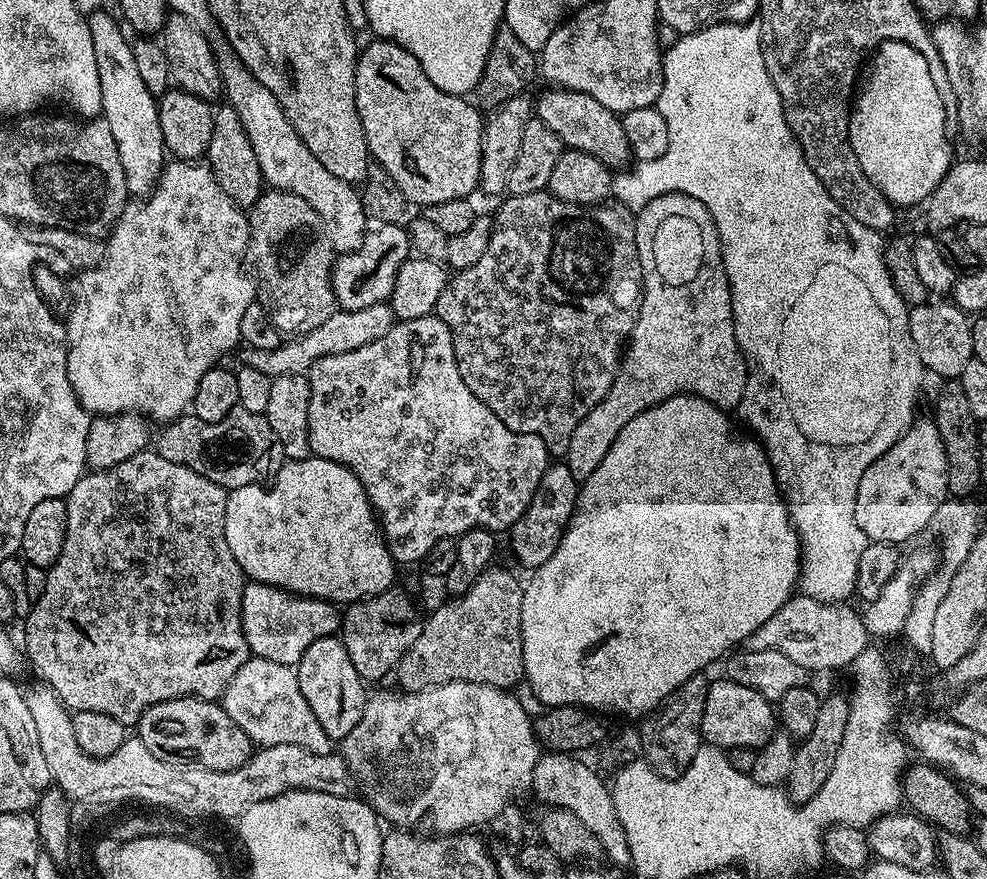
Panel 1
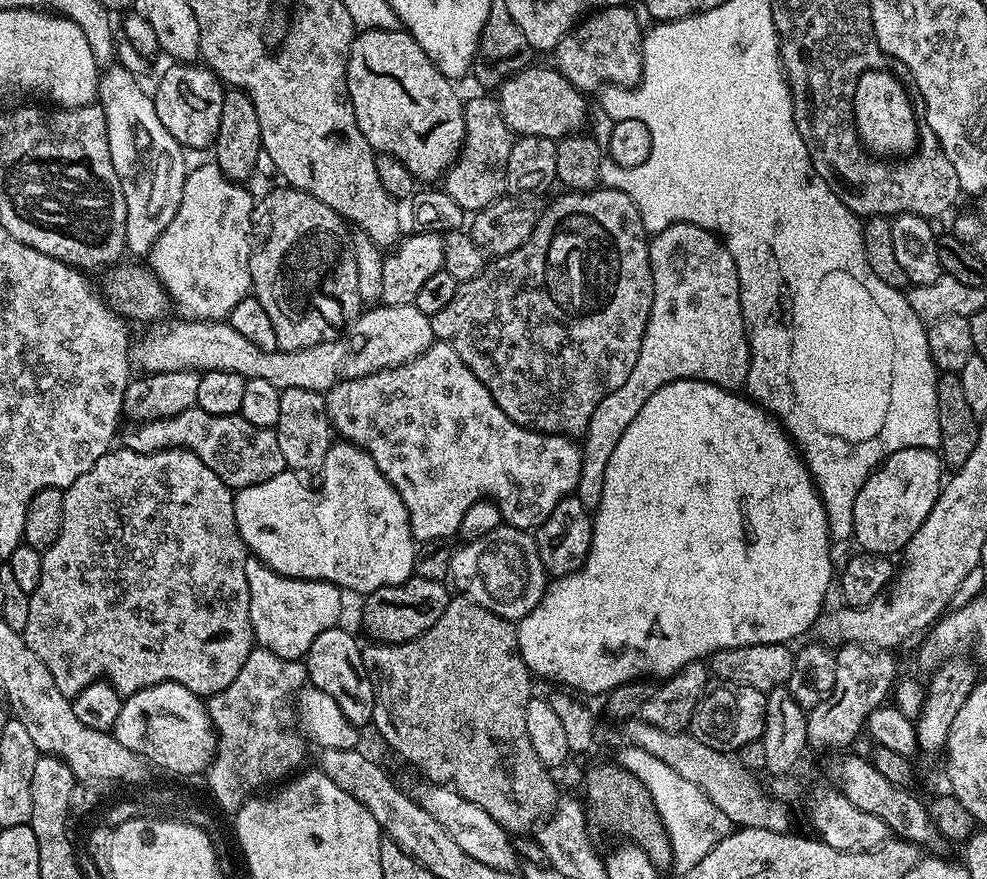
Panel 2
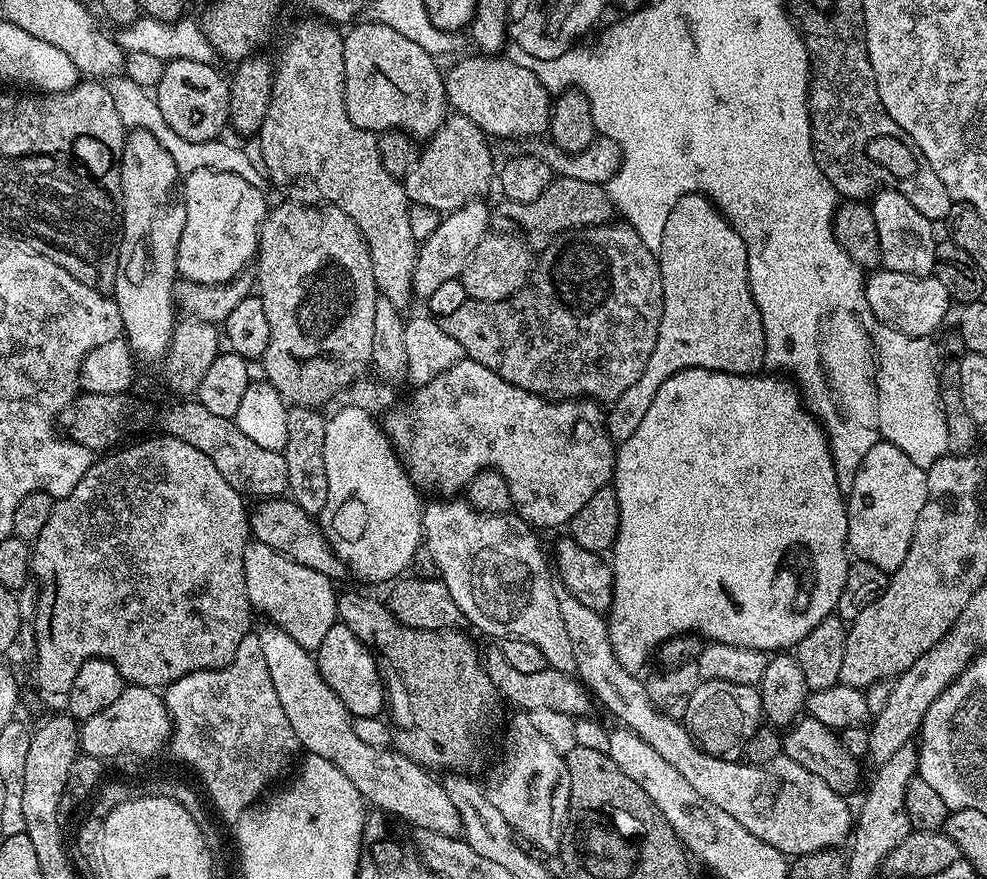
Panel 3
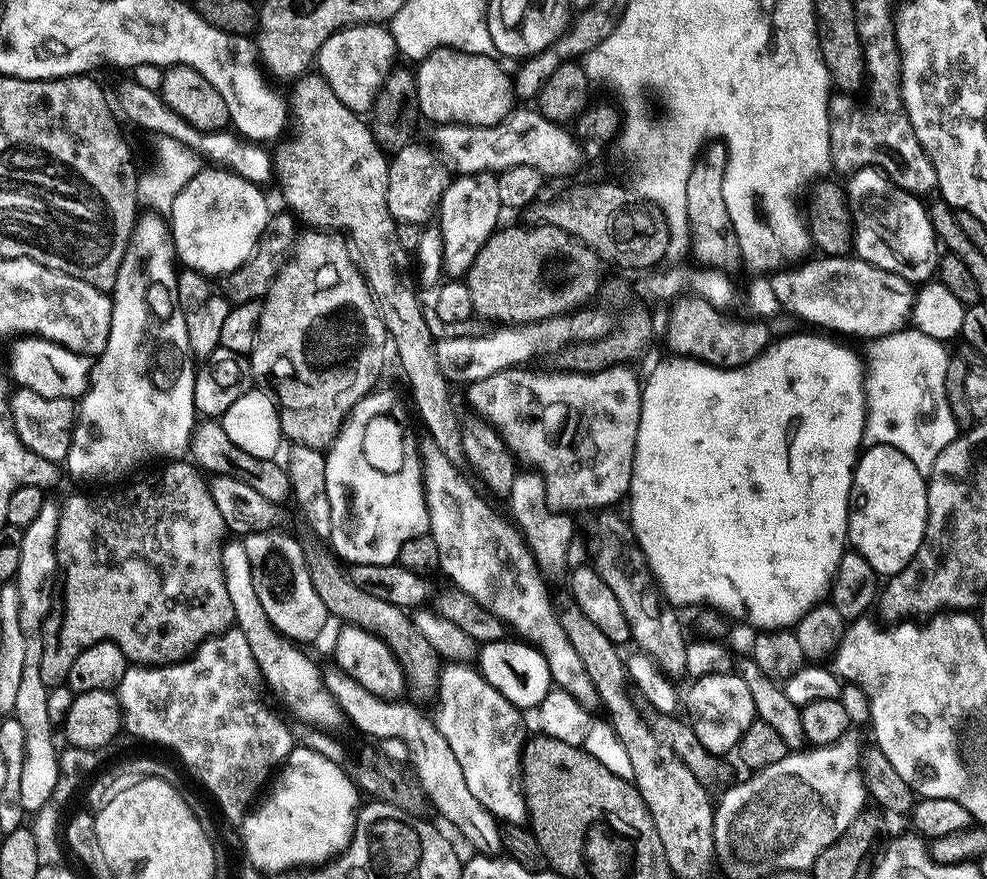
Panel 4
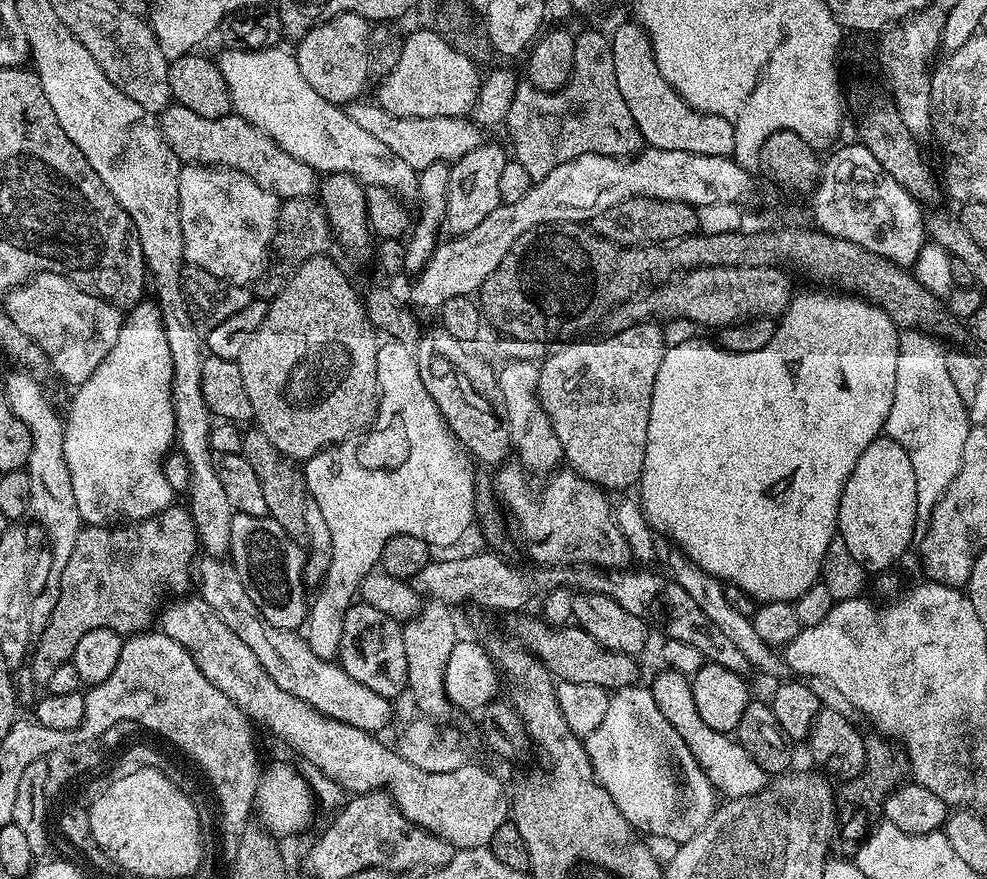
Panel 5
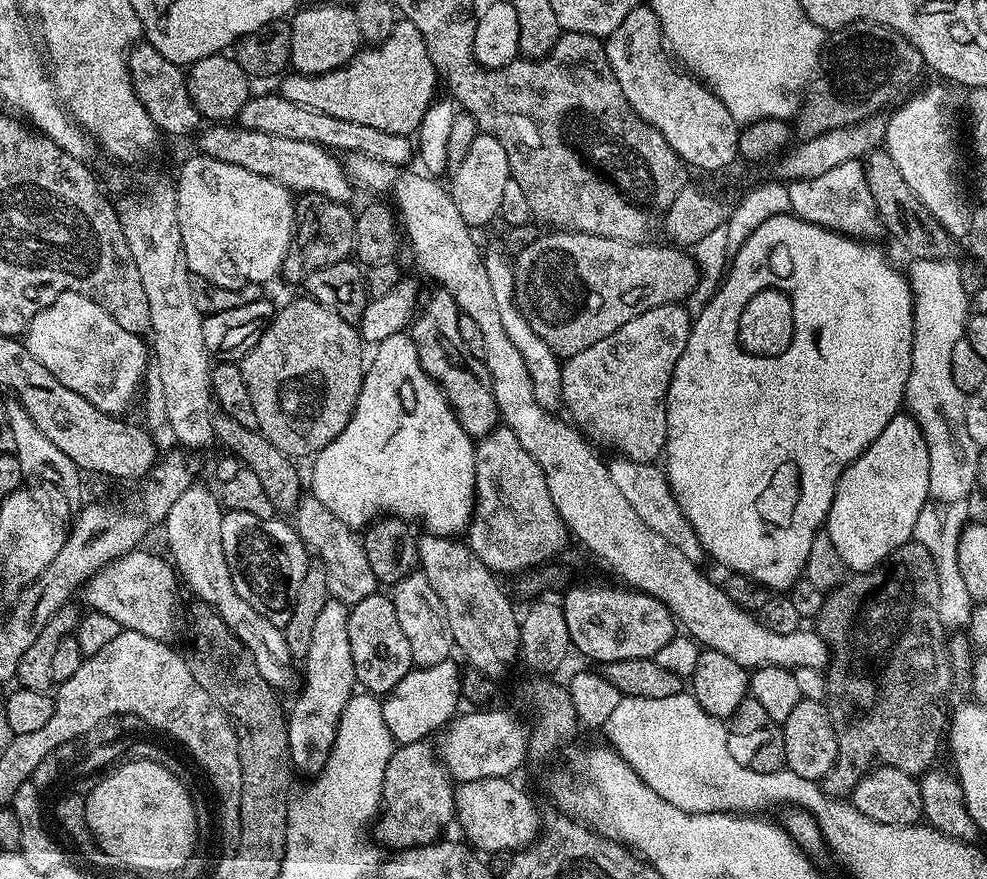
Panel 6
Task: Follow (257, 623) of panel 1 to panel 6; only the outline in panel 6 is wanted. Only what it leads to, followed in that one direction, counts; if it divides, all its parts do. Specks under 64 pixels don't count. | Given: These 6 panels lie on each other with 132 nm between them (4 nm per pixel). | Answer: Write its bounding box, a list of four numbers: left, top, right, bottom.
[222,511,310,626]

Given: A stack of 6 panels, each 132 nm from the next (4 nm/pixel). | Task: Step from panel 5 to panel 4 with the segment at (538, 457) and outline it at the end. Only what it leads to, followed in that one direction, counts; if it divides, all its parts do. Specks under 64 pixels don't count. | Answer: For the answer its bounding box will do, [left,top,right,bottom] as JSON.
[508,470,575,584]

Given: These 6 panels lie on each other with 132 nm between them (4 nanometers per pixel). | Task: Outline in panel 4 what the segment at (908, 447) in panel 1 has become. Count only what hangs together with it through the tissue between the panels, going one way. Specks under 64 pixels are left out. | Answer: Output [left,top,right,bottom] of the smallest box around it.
[848,444,928,578]

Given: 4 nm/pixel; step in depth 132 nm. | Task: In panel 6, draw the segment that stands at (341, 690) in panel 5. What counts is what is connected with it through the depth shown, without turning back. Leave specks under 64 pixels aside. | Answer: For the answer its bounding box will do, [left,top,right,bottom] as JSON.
[162,483,294,690]

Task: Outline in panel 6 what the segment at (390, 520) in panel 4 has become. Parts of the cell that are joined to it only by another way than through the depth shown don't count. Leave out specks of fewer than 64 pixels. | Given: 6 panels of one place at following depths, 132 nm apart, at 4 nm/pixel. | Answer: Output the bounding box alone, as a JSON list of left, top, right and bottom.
[287,331,476,770]

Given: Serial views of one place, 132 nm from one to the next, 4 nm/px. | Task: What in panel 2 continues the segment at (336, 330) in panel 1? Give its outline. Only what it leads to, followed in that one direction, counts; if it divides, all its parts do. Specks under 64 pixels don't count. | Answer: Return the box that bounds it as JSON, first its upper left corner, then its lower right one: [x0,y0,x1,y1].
[130,304,435,393]

